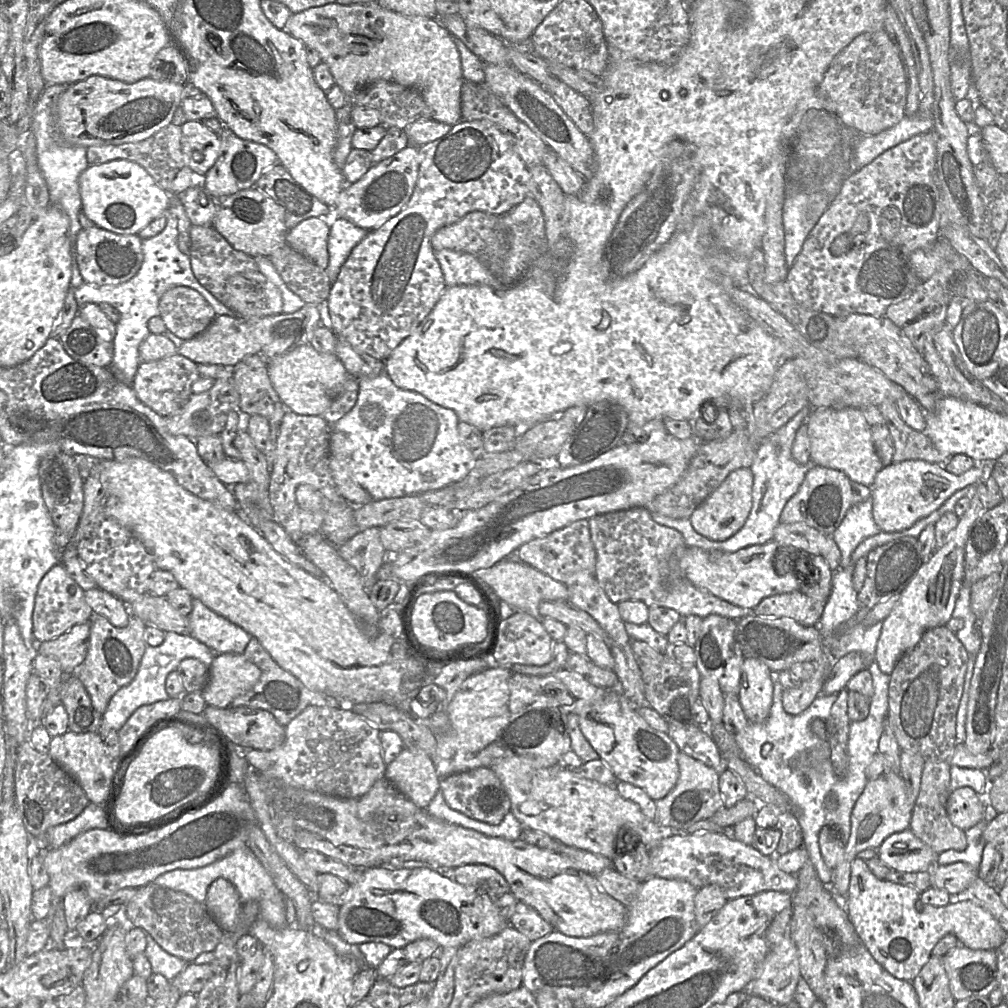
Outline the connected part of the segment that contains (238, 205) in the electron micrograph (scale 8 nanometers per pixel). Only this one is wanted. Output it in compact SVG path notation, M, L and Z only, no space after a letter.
M255 187L240 190L219 200L212 226L234 249L252 257L268 257L286 243L288 232L284 209Z

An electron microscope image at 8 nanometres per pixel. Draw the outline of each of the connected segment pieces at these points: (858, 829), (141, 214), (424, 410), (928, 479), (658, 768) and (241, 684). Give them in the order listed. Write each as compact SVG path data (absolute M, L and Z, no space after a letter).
M885 772L876 779L868 780L851 814L851 831L845 844L844 858L832 870L829 887L838 897L846 897L847 895L852 860L863 850L877 850L890 835L909 829L914 805L909 801L905 782L900 774Z
M124 159L89 165L79 177L79 188L86 217L96 226L116 234L137 234L164 215L169 207L170 194L142 166Z
M386 371L373 378L360 377L358 380L359 392L354 407L341 419L330 424L330 426L331 430L342 432L347 436L350 443L350 471L352 477L359 486L370 494L372 500L410 496L431 490L438 490L451 483L458 482L467 476L475 460L478 458L479 452L471 450L460 437L457 428L460 420L455 411L430 401L420 393L397 387Z
M906 460L884 466L876 475L871 488L873 518L884 532L905 530L937 510L955 492L984 482L991 463L977 463L967 472L954 475L944 465L921 460Z
M619 689L610 690L602 701L596 701L589 707L585 707L579 715L580 730L599 755L599 759L612 771L617 781L639 787L651 799L657 801L665 797L678 780L677 756L680 750L667 734L653 729L626 699L619 698L619 693L622 693Z
M216 654L207 685L202 691L206 704L216 708L229 708L232 701L249 691L260 676L260 669L243 654Z

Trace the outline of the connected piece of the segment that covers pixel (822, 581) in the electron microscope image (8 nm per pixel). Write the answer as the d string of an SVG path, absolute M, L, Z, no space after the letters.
M813 555L811 560L804 557L818 570L819 579L815 581L813 572L809 576L799 573L797 577L800 582L799 591L816 600L827 600L831 592L833 571L821 555Z

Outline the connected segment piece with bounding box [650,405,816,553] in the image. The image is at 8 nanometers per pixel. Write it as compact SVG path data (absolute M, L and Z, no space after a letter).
M806 405L798 411L786 424L774 431L767 439L762 441L756 452L751 470L753 473L752 507L748 518L742 528L733 536L724 541L710 540L697 533L691 525L689 518L674 519L659 513L650 513L654 522L659 525L677 530L683 536L686 546L694 546L704 550L720 550L733 553L742 548L755 544L765 544L773 539L774 530L780 523L781 512L787 501L797 492L806 473L816 466L809 460L800 464L792 456L792 446L798 429L807 420L812 408Z

